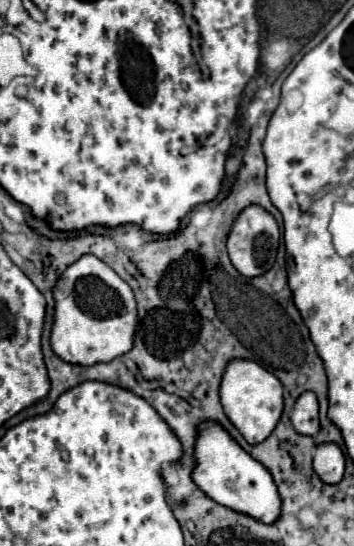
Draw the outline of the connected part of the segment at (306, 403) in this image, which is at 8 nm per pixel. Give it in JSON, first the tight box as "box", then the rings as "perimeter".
{"box":[290,391,320,435],"perimeter":[[[306,391],[296,399],[290,421],[292,421],[294,429],[302,435],[316,435],[318,433],[318,429],[320,429],[318,399],[312,391]]]}

